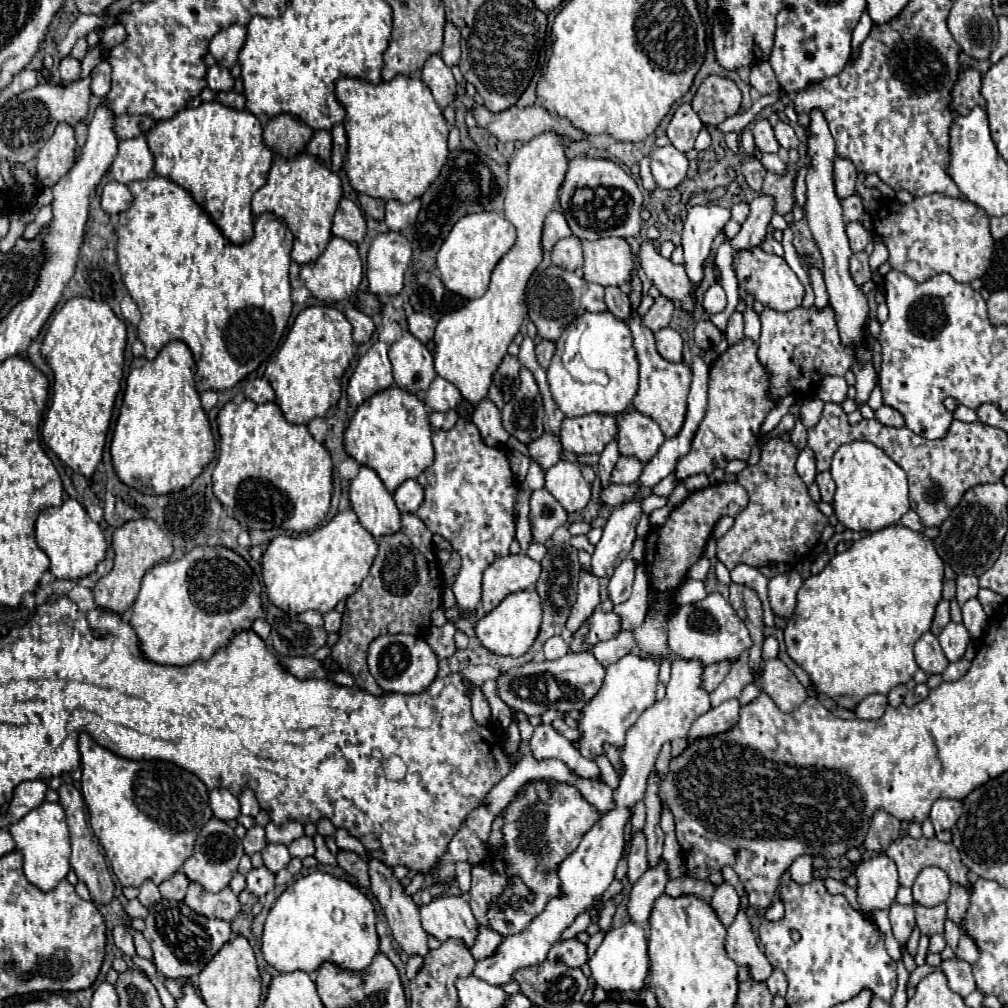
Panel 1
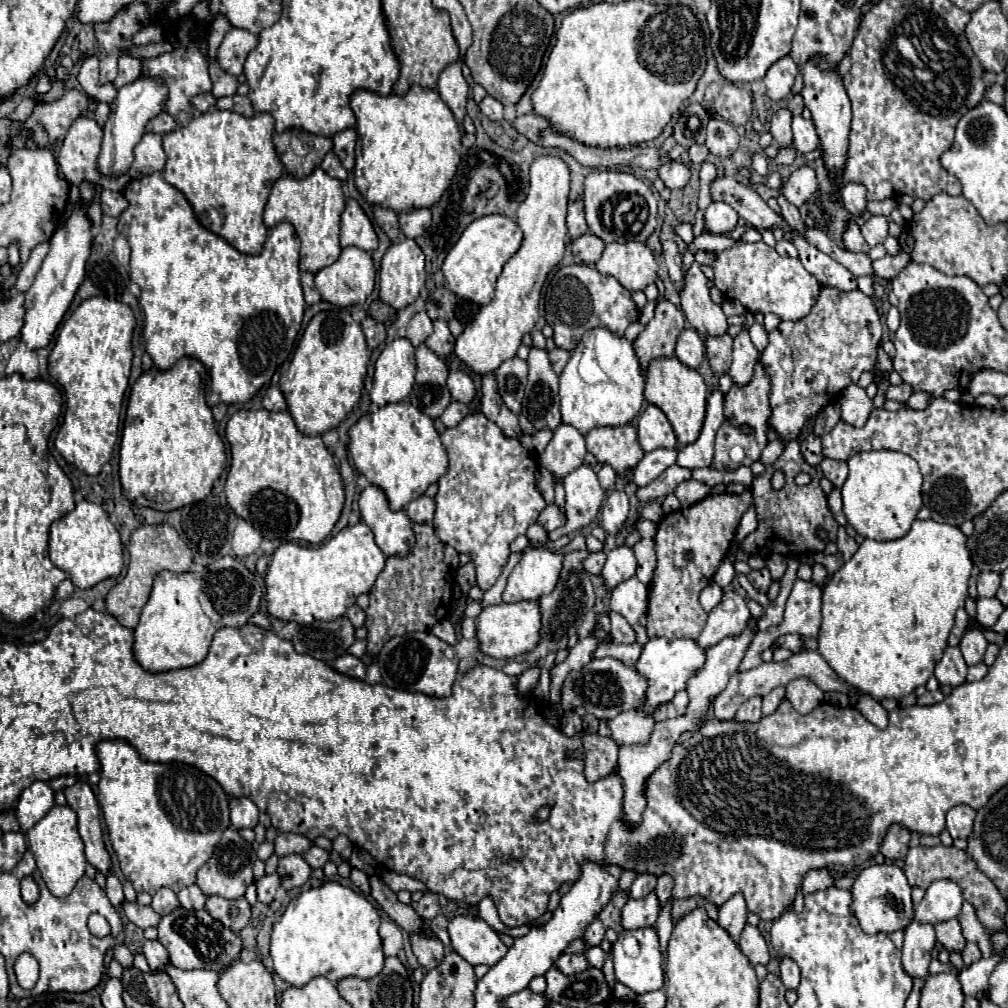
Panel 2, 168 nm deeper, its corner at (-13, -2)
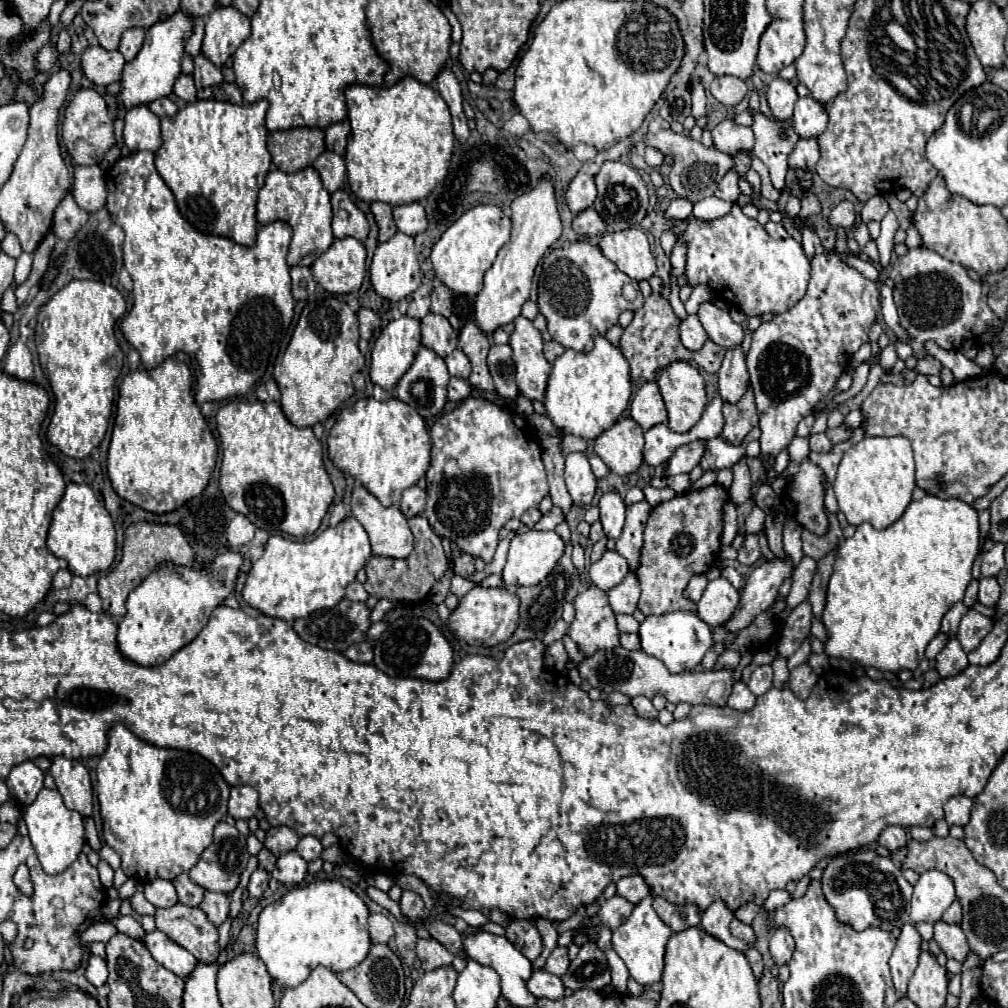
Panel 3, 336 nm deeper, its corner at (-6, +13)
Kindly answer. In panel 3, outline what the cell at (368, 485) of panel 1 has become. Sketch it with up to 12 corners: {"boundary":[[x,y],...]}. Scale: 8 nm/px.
{"boundary":[[363,485],[351,513],[373,555],[407,557],[413,535],[399,507],[383,507]]}

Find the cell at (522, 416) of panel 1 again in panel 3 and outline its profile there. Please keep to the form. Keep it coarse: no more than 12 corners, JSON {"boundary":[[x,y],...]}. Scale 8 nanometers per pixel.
{"boundary":[[525,317],[509,341],[523,397],[543,401],[551,363]]}

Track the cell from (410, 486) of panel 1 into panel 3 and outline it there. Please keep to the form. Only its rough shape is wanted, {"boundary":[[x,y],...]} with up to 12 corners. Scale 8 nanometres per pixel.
{"boundary":[[417,485],[403,493],[399,509],[405,517],[425,509],[425,491]]}

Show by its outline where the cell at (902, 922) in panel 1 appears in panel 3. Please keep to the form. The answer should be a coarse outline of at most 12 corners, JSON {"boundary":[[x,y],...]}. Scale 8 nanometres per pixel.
{"boundary":[[903,925],[889,961],[901,997],[921,955],[919,931]]}

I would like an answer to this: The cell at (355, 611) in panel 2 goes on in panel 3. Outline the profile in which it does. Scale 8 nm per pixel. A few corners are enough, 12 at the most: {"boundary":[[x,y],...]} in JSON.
{"boundary":[[359,581],[347,585],[349,601],[365,603],[369,595]]}

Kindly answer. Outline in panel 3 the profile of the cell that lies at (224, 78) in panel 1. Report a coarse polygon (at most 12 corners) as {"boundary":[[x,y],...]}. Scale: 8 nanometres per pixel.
{"boundary":[[205,55],[195,57],[197,87],[221,85],[223,73]]}

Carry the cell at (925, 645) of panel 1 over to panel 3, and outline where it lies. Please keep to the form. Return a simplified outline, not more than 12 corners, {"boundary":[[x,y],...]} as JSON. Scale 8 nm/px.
{"boundary":[[957,639],[935,657],[941,677],[957,675],[967,665],[967,653]]}

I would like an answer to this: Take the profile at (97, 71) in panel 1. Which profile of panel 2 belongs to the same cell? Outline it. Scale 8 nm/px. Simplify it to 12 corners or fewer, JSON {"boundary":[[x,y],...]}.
{"boundary":[[130,54],[118,60],[116,88],[134,82],[142,74],[142,60]]}

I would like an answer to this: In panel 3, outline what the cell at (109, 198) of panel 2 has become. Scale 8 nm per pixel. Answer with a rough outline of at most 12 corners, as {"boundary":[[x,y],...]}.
{"boundary":[[97,165],[77,167],[75,201],[89,213],[105,207],[107,187]]}

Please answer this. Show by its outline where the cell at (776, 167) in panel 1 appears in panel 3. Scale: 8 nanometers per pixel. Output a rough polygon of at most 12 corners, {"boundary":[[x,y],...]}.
{"boundary":[[725,119],[713,129],[713,143],[731,155],[751,151],[751,127]]}

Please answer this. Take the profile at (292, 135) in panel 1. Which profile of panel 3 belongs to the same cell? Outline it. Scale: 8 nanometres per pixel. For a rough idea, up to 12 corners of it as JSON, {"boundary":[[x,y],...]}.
{"boundary":[[323,129],[269,133],[277,169],[295,173],[325,151]]}

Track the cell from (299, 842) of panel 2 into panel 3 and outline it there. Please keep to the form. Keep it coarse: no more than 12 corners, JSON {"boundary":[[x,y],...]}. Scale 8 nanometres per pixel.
{"boundary":[[271,827],[265,847],[273,855],[293,851],[299,835],[291,827]]}

